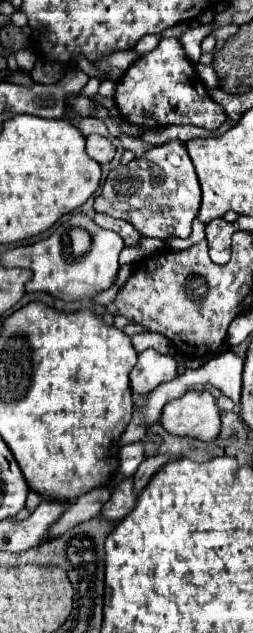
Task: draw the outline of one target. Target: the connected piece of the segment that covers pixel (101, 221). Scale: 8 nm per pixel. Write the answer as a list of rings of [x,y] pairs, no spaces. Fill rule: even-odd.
[[[95,214],[93,220],[95,220],[95,224],[99,224],[101,228],[107,228],[107,230],[117,232],[117,234],[123,238],[125,246],[133,246],[133,244],[137,244],[137,242],[141,240],[141,234],[139,234],[129,222],[125,222],[125,220],[111,218],[111,216],[105,216],[105,214]]]

